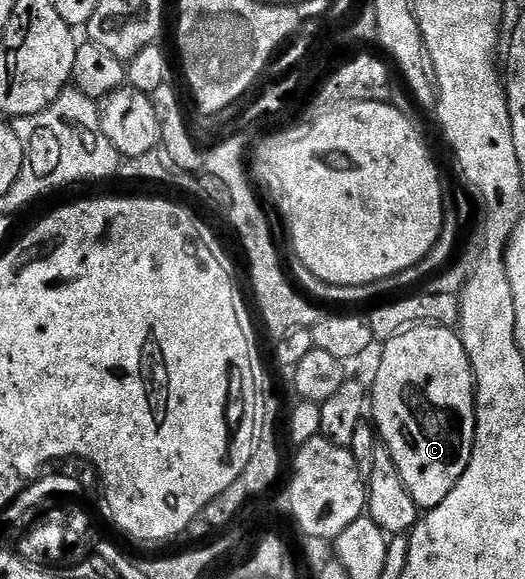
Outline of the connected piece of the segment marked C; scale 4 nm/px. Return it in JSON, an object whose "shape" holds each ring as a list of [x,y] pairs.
{"shape":[[[417,324],[414,328],[407,328],[405,332],[400,332],[394,338],[383,341],[382,348],[384,348],[384,353],[381,354],[380,365],[376,368],[376,381],[370,384],[370,420],[382,441],[383,447],[387,448],[390,458],[394,458],[394,466],[398,466],[398,474],[402,474],[402,482],[406,482],[406,490],[410,490],[410,498],[414,498],[414,502],[421,510],[427,510],[438,506],[438,502],[442,502],[442,498],[446,498],[446,494],[450,494],[450,490],[454,490],[454,486],[458,486],[458,478],[462,478],[462,474],[466,474],[466,466],[472,457],[472,447],[476,437],[476,383],[470,366],[470,358],[466,358],[466,346],[462,346],[459,331],[451,328],[440,328],[437,324]]]}

